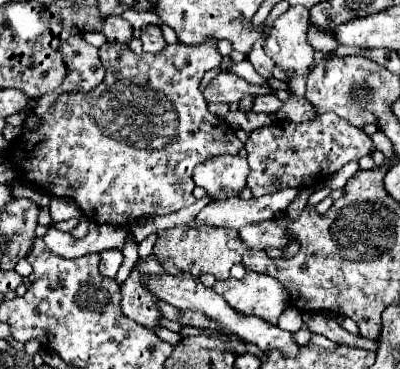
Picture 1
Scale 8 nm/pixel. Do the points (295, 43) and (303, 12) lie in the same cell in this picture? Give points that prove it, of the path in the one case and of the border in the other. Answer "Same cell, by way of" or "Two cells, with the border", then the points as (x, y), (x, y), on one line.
Same cell, by way of (298, 28)

